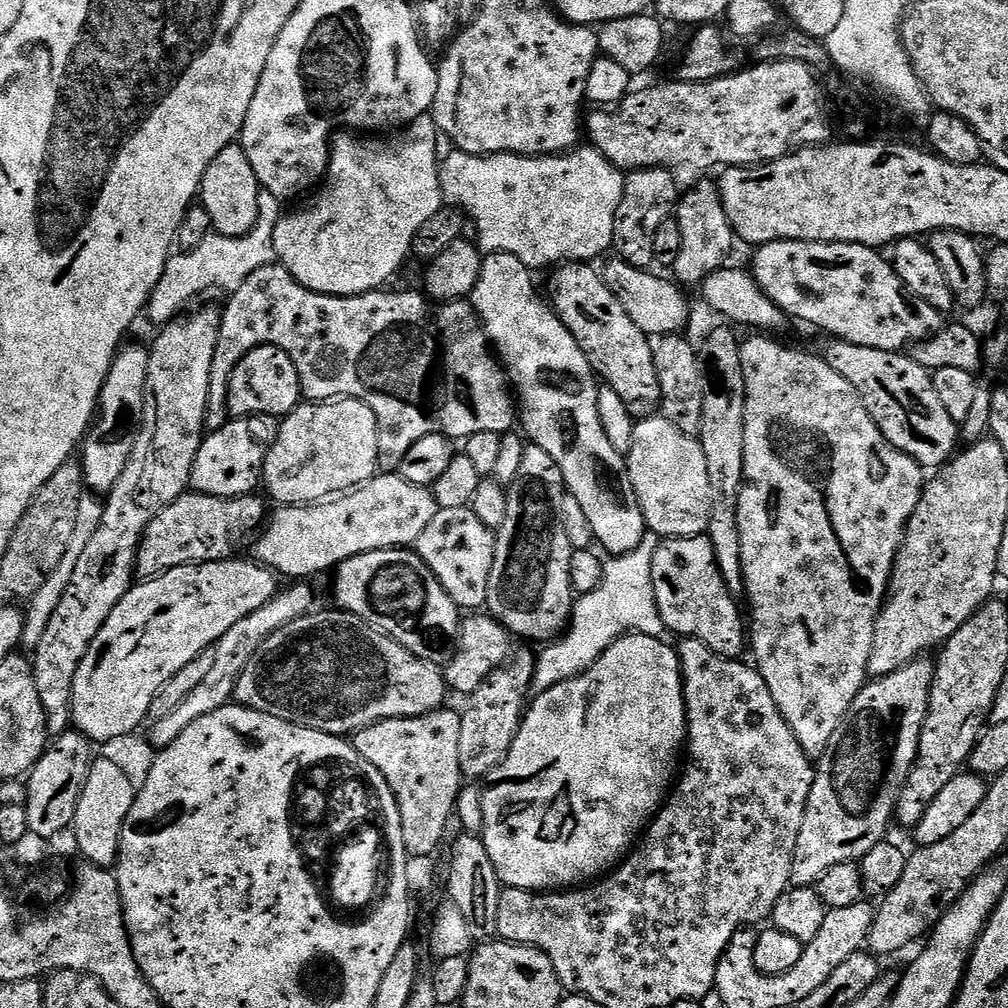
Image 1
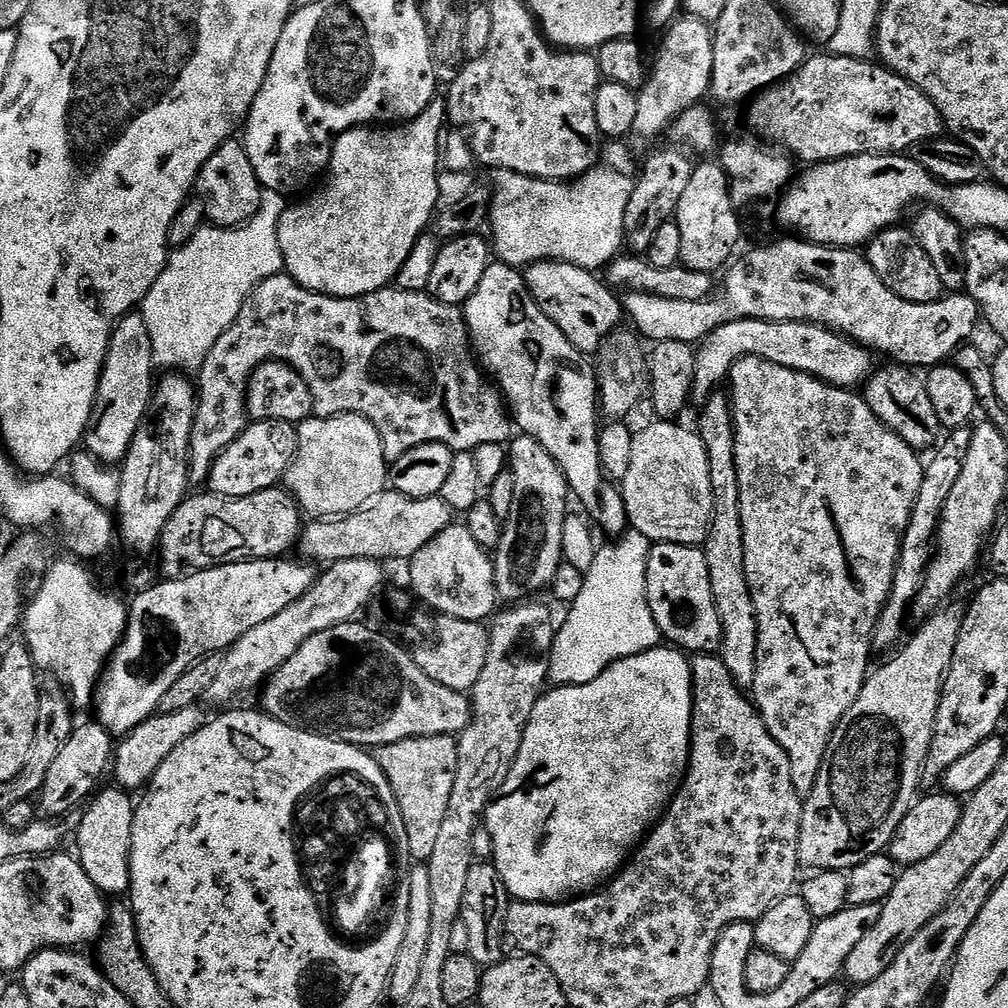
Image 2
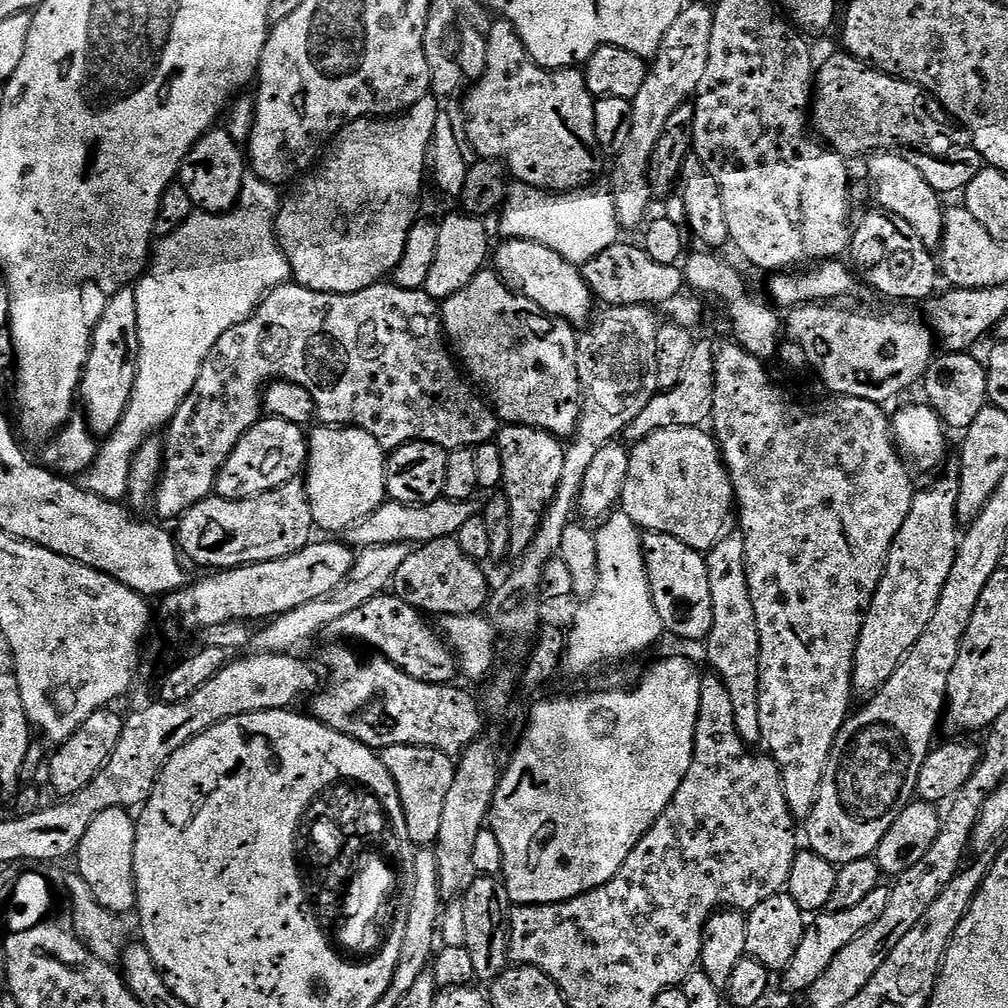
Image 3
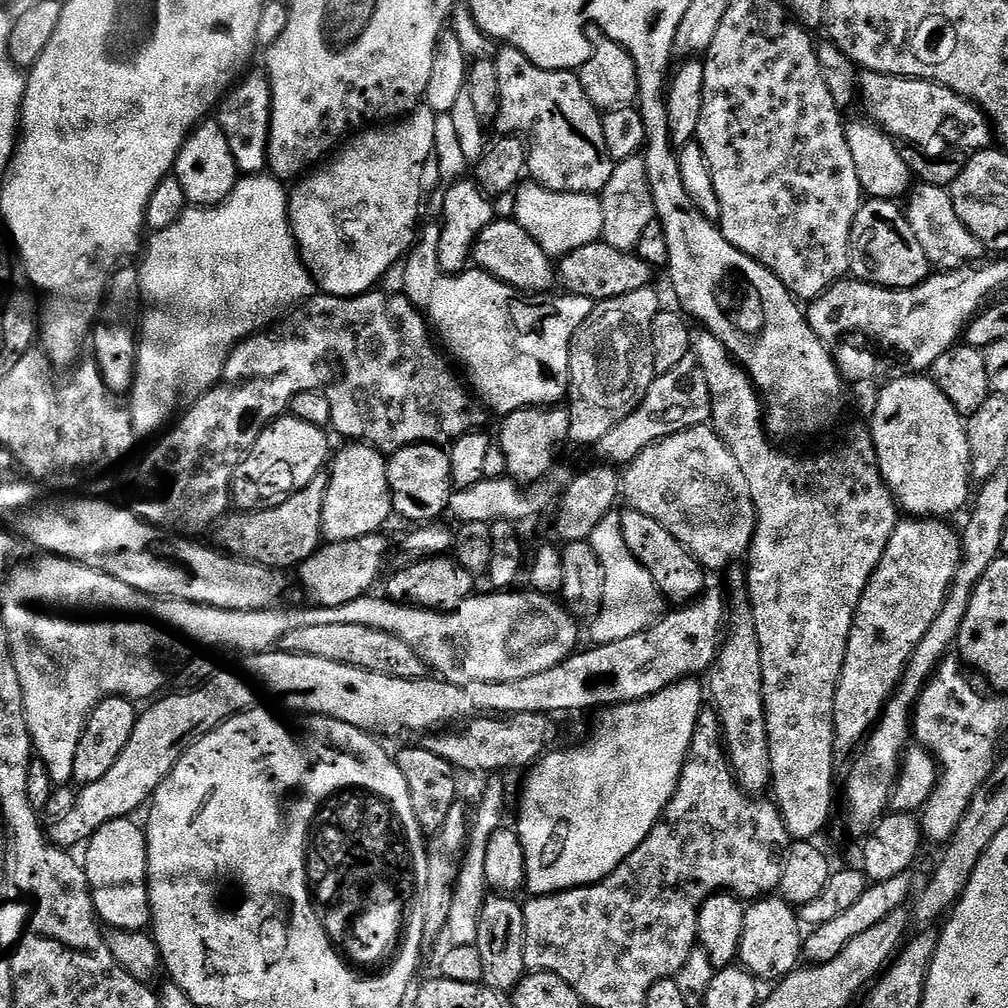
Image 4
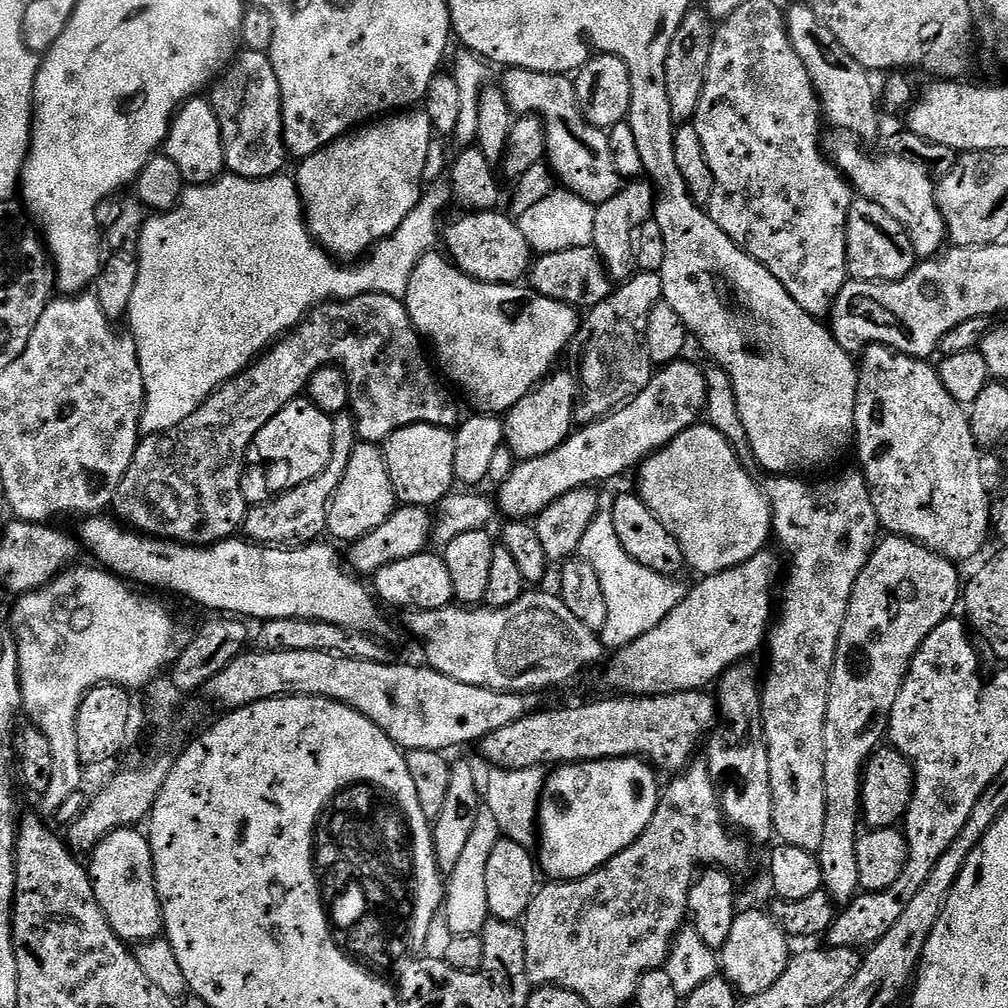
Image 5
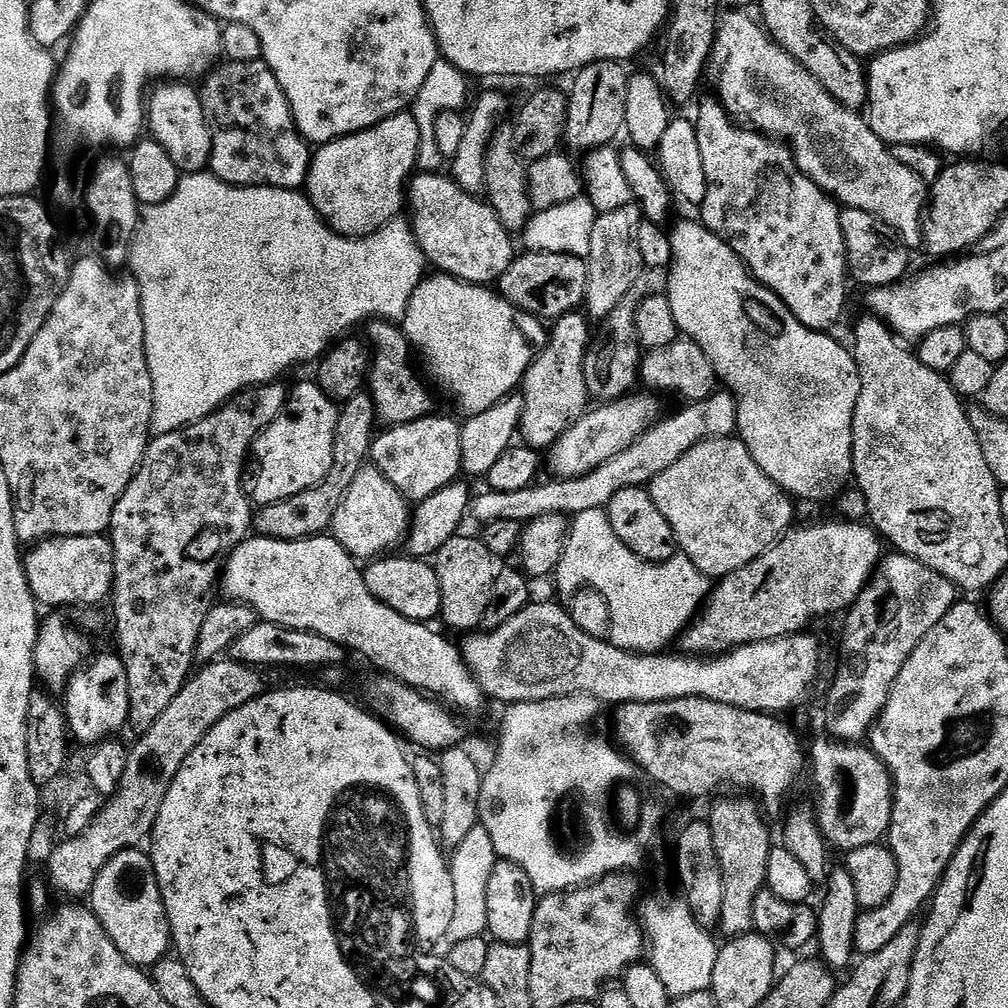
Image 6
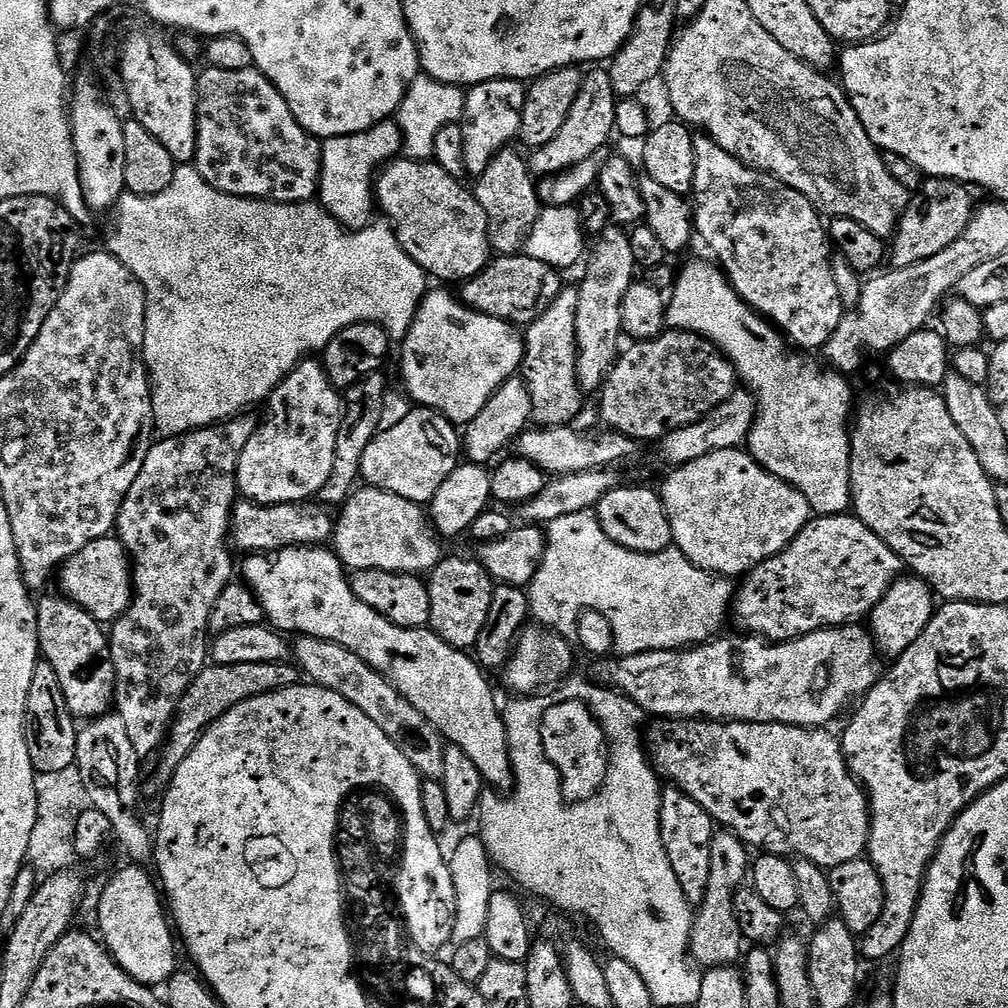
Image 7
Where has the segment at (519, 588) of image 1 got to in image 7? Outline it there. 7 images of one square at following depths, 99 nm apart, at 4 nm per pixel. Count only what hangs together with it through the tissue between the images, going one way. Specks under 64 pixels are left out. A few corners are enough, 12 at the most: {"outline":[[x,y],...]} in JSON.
{"outline":[[579,287],[523,333],[533,425],[573,423]]}

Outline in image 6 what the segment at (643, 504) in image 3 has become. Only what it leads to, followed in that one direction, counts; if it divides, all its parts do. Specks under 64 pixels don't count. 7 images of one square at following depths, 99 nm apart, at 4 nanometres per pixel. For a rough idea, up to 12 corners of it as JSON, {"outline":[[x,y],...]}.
{"outline":[[736,436],[698,442],[650,485],[710,578],[793,527],[793,497]]}

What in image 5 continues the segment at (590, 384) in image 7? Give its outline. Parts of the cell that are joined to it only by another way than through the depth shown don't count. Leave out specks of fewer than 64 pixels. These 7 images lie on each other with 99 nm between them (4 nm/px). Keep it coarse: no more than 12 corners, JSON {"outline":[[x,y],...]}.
{"outline":[[625,183],[597,207],[596,249],[616,282],[633,275],[654,216],[651,183]]}

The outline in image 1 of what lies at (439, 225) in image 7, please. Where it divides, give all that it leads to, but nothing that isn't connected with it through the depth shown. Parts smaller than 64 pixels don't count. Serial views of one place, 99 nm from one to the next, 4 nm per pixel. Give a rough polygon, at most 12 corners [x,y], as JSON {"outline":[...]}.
{"outline":[[591,263],[550,304],[634,418],[657,415],[652,340]]}

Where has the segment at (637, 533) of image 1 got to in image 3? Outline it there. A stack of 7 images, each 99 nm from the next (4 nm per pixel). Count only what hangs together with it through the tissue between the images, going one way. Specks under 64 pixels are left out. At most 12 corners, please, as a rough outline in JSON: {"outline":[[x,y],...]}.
{"outline":[[495,271],[442,328],[505,425],[571,437],[578,336]]}

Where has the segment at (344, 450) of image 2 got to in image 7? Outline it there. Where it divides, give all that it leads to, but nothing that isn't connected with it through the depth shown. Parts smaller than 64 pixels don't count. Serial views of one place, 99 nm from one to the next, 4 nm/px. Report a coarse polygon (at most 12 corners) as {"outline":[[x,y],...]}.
{"outline":[[364,486],[334,522],[345,569],[420,576],[441,541],[421,505]]}

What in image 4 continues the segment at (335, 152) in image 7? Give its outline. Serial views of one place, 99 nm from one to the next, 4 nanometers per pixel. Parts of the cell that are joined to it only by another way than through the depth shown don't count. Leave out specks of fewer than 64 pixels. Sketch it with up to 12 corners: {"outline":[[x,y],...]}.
{"outline":[[437,113],[291,185],[313,281],[362,296],[409,251]]}

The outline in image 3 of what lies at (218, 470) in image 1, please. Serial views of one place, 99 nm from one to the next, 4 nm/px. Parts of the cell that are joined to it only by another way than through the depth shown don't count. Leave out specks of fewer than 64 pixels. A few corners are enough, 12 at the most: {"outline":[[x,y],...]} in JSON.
{"outline":[[261,418],[216,475],[215,495],[245,500],[297,479],[299,424]]}

